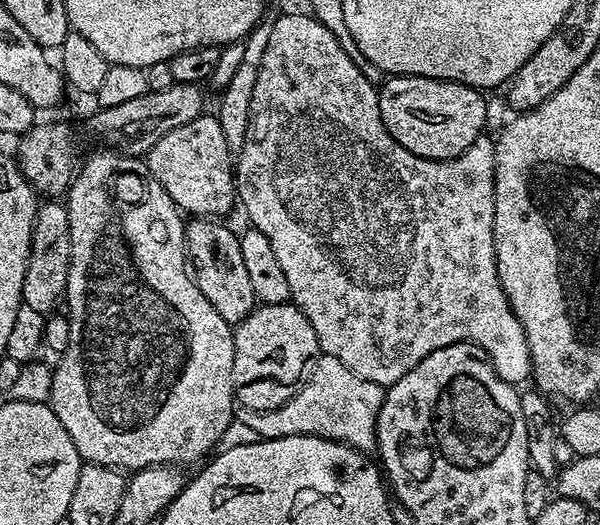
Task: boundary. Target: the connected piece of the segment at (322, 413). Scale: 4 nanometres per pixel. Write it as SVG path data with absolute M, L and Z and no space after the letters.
M322 354L319 355L312 374L308 374L308 382L304 382L304 386L295 396L288 398L288 402L284 402L284 406L263 412L242 408L240 420L242 416L243 426L251 432L249 435L260 440L288 438L289 436L315 436L316 438L335 440L341 444L352 446L357 452L370 454L375 451L378 443L378 415L383 395L383 385L368 382L364 378L352 374L352 370L348 370L348 366L344 366L344 362Z

